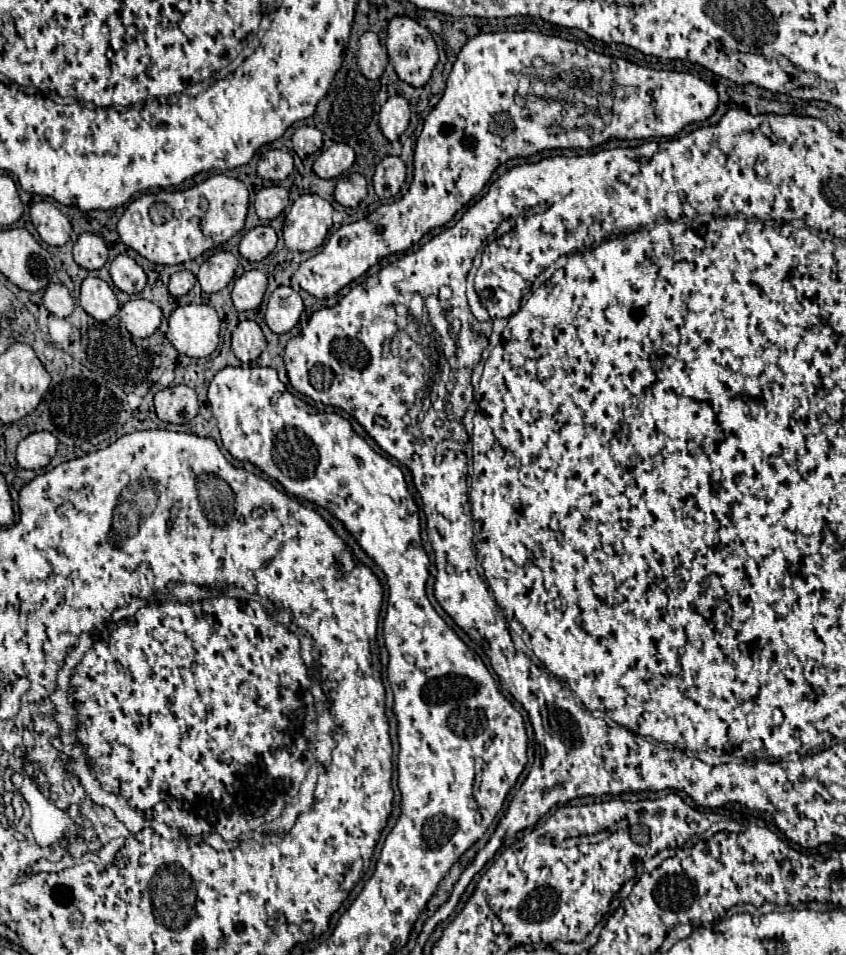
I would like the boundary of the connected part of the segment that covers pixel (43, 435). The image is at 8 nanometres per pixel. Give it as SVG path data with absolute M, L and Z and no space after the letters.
M34 431L18 443L16 459L24 469L42 469L56 455L58 439L50 431Z

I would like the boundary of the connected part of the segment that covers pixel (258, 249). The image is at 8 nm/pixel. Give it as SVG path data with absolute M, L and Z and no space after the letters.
M258 225L244 233L240 255L248 261L262 261L276 247L276 231L270 225Z

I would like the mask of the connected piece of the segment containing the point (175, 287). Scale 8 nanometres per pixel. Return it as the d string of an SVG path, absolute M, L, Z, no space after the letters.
M184 269L184 271L178 271L178 273L174 273L174 275L170 277L168 291L170 291L170 295L180 297L180 295L186 295L186 293L188 293L188 291L194 287L194 283L196 283L194 273Z

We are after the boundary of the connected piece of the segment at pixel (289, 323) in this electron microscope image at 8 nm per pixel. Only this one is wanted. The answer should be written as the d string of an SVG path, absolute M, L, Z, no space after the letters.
M276 287L266 303L266 325L274 333L288 333L304 311L300 295L292 287Z

